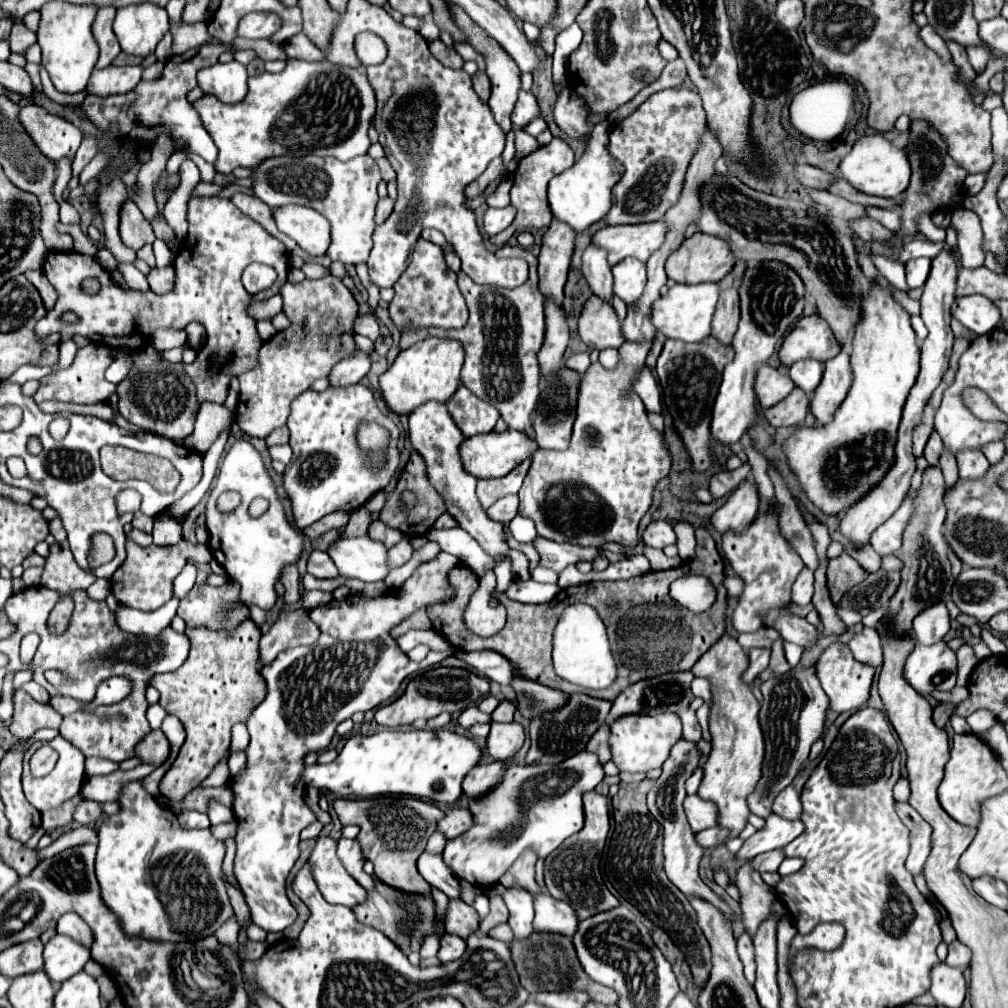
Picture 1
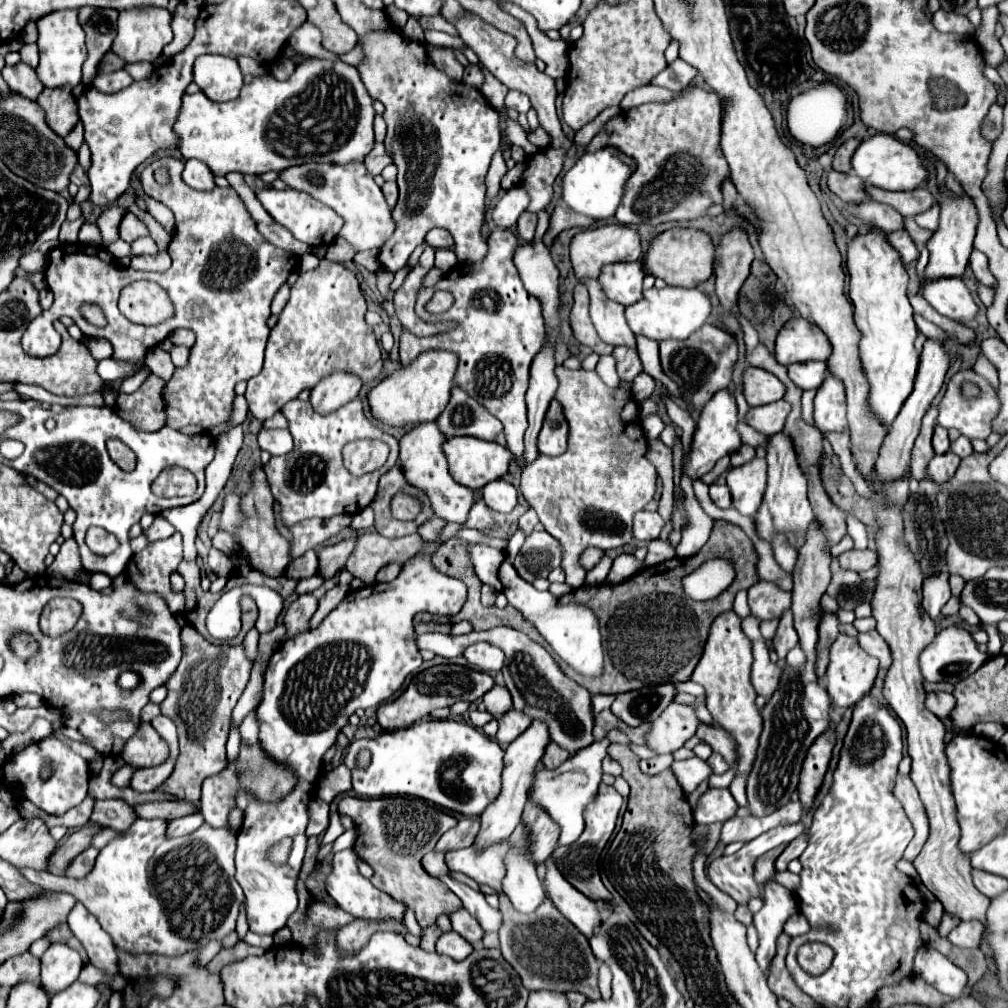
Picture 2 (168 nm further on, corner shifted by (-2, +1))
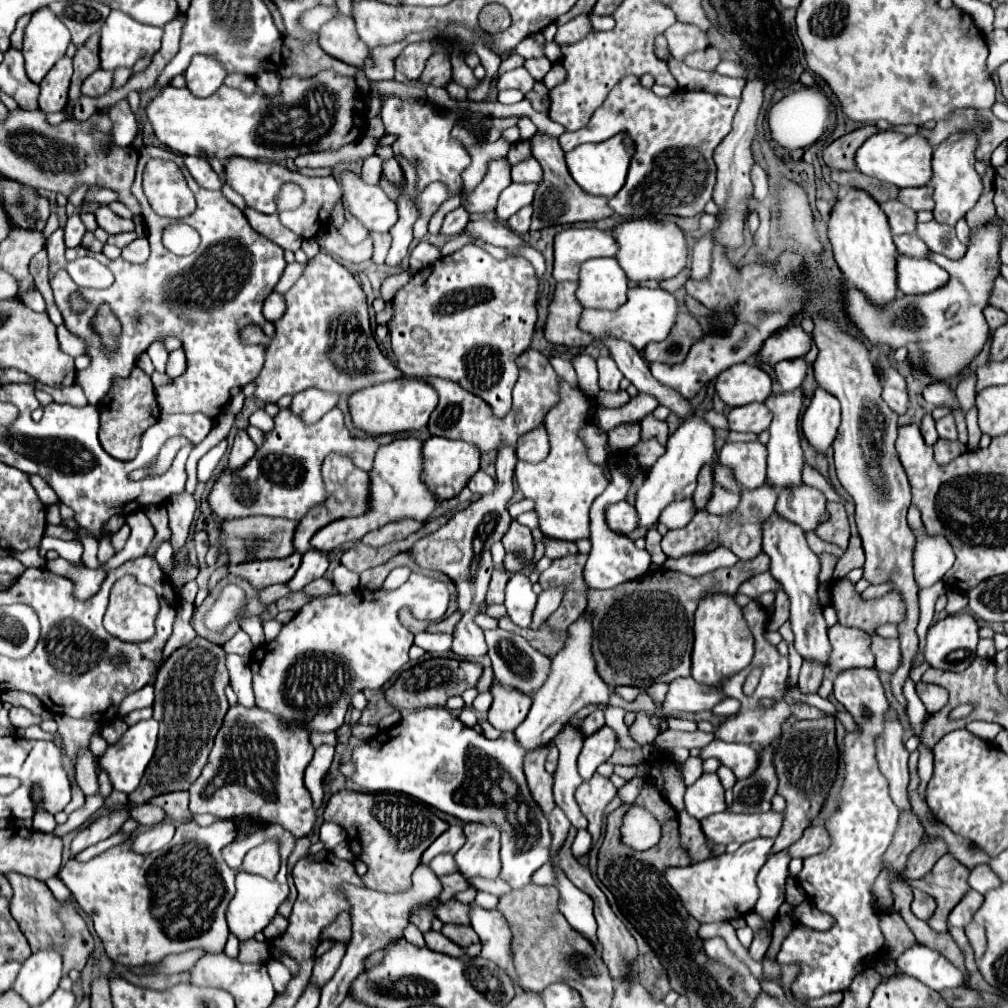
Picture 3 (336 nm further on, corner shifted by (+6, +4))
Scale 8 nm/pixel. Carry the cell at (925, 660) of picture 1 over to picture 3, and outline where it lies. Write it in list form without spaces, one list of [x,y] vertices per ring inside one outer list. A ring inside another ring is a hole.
[[[958,613],[934,623],[928,629],[924,661],[942,671],[964,671],[976,657],[978,623],[974,617]]]

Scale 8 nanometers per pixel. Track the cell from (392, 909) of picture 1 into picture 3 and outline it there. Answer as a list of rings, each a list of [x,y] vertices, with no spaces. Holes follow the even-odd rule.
[[[332,941],[332,947],[316,961],[314,971],[312,971],[312,981],[320,987],[324,987],[324,983],[328,983],[328,979],[332,979],[332,975],[336,973],[336,969],[340,967],[340,961],[346,953],[346,943],[344,941]]]

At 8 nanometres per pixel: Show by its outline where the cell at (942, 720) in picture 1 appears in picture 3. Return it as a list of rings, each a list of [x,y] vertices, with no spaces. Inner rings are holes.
[[[920,681],[920,683],[916,683],[916,693],[922,699],[922,703],[926,705],[926,711],[930,715],[940,711],[948,703],[948,693],[938,685],[926,685]]]

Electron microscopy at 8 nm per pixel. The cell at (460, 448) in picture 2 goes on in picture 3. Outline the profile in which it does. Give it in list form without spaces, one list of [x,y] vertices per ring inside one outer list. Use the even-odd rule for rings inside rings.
[[[430,437],[428,441],[424,441],[424,481],[434,491],[434,495],[438,495],[440,501],[450,499],[468,485],[468,481],[480,469],[480,459],[482,451],[474,443],[452,441],[446,437]]]

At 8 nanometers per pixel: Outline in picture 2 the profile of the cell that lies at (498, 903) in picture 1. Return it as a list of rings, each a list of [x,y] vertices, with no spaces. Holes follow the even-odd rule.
[[[500,894],[500,912],[504,914],[504,924],[500,930],[500,948],[506,948],[506,960],[520,974],[522,984],[528,990],[556,990],[556,992],[580,992],[590,1000],[600,998],[598,990],[598,960],[588,946],[588,938],[576,930],[558,910],[552,900],[546,898],[538,910],[532,914],[520,914]]]

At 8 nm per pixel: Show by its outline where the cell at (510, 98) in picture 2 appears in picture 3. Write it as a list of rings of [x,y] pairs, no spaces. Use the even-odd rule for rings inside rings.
[[[518,67],[518,69],[512,69],[512,71],[506,71],[500,75],[500,79],[496,81],[496,89],[498,91],[506,91],[506,89],[518,89],[522,91],[524,95],[532,91],[534,87],[534,79],[532,75],[524,69],[524,67]]]

